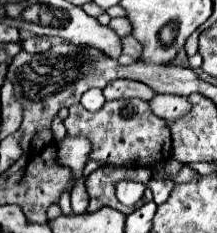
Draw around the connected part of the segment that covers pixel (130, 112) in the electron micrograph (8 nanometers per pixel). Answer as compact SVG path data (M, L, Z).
M115 99L107 101L101 111L89 113L81 105L69 107L69 117L65 121L67 135L83 135L93 143L91 159L101 159L107 165L139 165L151 167L157 159L167 159L171 155L171 133L165 119L153 115L151 107L143 99Z

